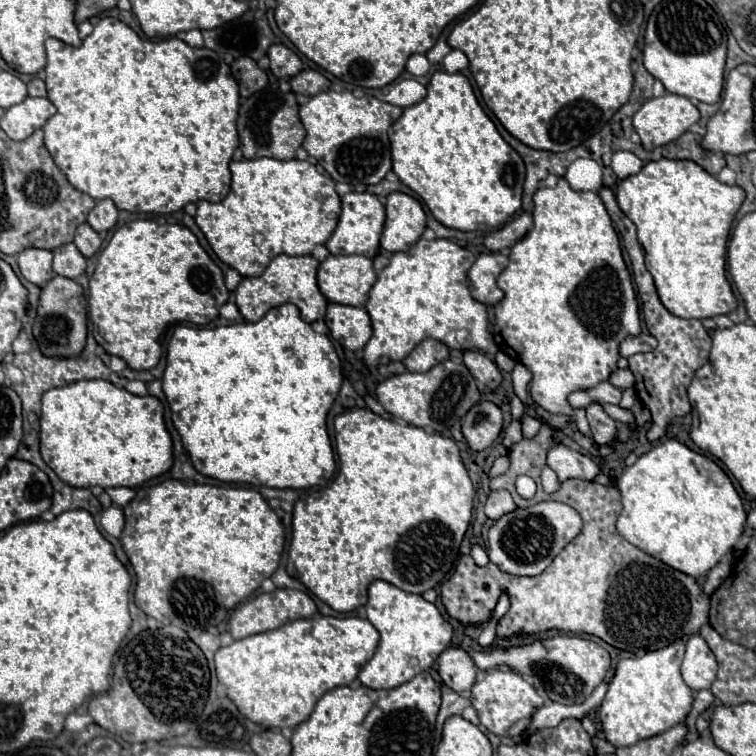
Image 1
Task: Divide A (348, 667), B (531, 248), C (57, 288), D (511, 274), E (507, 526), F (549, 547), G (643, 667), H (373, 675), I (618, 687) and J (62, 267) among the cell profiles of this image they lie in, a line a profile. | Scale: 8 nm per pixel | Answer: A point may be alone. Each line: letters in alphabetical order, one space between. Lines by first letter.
A
B D
C
E F
G I
H
J

